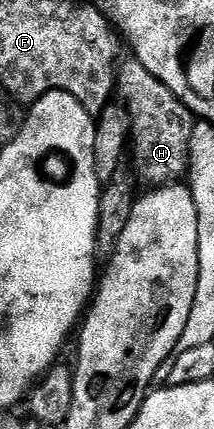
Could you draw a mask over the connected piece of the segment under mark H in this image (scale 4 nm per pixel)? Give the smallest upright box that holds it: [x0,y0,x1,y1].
[116,59,194,187]

